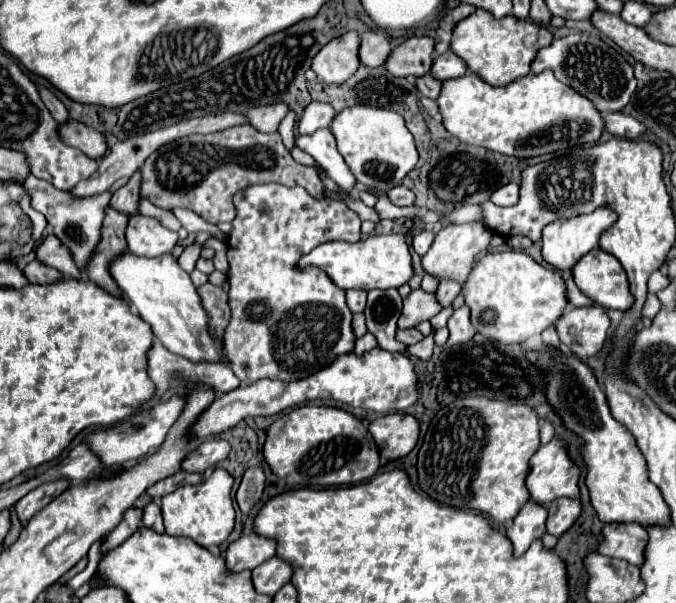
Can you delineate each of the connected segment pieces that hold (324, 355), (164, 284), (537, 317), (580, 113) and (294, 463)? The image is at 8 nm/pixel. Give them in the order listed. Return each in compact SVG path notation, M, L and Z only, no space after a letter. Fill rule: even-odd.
M280 183L252 185L238 191L234 195L234 207L236 219L232 221L232 231L226 241L230 263L228 305L232 309L232 321L224 335L224 347L236 377L244 385L252 385L262 377L296 381L316 373L338 355L350 353L354 349L354 335L350 327L352 311L348 311L344 291L336 287L318 267L304 267L304 271L300 271L298 259L324 241L358 241L360 217L342 201L330 199L328 195L312 199L304 187L284 187Z
M128 251L112 259L108 271L114 283L118 283L122 295L128 297L132 307L152 327L154 335L162 341L162 345L168 351L182 355L194 363L220 361L222 343L210 337L208 317L206 311L202 309L196 287L192 285L188 273L178 265L178 259L172 253L148 259L132 255Z
M524 251L488 253L470 271L462 293L478 333L500 343L524 343L554 325L568 309L566 281L560 271L540 265Z
M542 71L540 75L526 75L520 77L504 87L492 87L484 83L478 75L466 73L456 79L448 79L442 83L442 93L438 97L440 113L444 117L444 127L460 141L468 145L488 147L490 151L512 155L512 157L536 157L546 153L568 153L576 147L592 147L600 141L604 133L604 119L592 107L590 99L584 99L572 87L560 83L552 71Z
M304 405L276 419L266 431L264 459L272 473L294 487L338 487L370 479L380 467L372 435L360 419L336 407Z

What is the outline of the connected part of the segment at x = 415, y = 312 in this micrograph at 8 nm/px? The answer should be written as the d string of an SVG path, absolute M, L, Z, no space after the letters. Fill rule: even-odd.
M416 289L404 299L404 309L398 319L398 329L416 327L418 323L432 319L440 311L442 311L442 307L440 307L440 303L436 303L436 293Z

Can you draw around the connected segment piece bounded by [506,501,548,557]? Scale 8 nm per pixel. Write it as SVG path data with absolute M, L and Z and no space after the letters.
M528 501L520 509L512 527L506 531L506 535L514 545L514 557L524 555L532 541L542 539L542 535L546 533L546 519L548 519L548 509L536 507L536 503L532 501Z

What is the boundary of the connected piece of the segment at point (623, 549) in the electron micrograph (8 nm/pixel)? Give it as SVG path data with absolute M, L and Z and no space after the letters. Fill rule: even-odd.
M634 523L626 525L604 525L604 543L598 551L608 557L624 559L636 567L644 563L644 551L648 545L648 533Z

